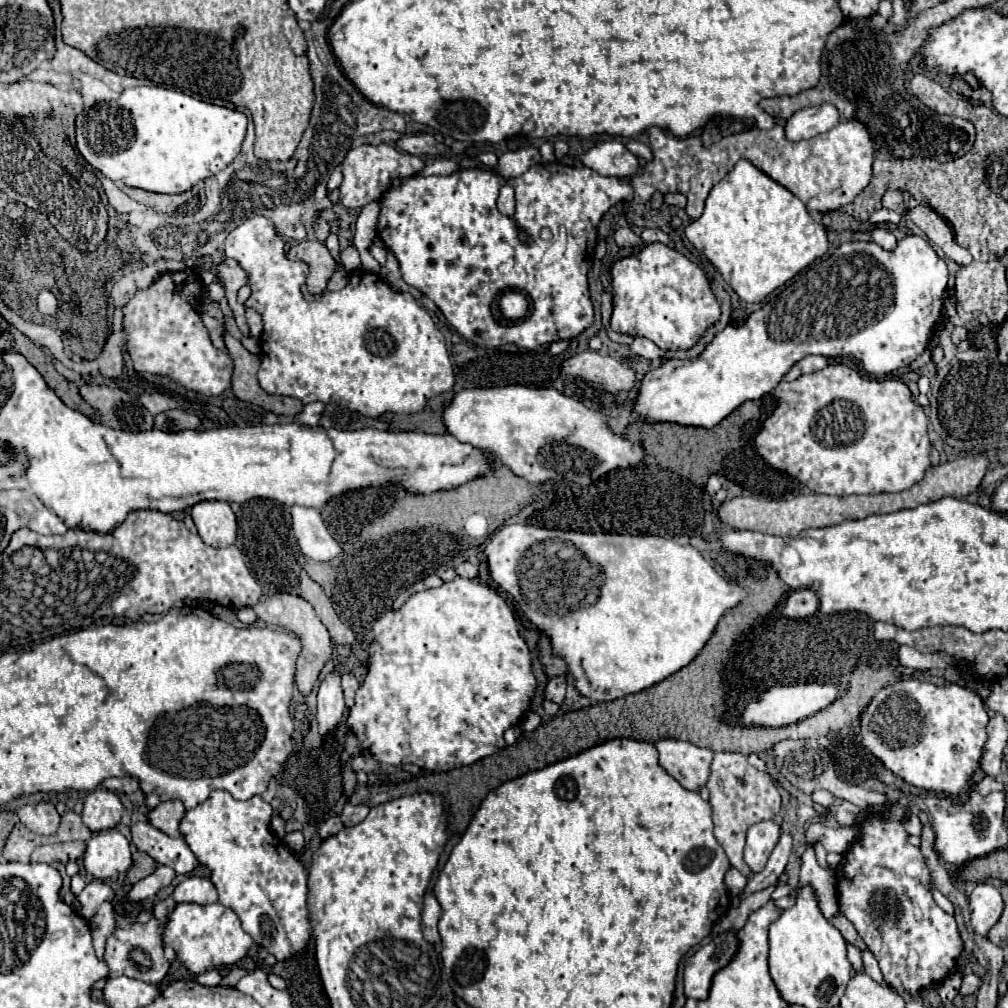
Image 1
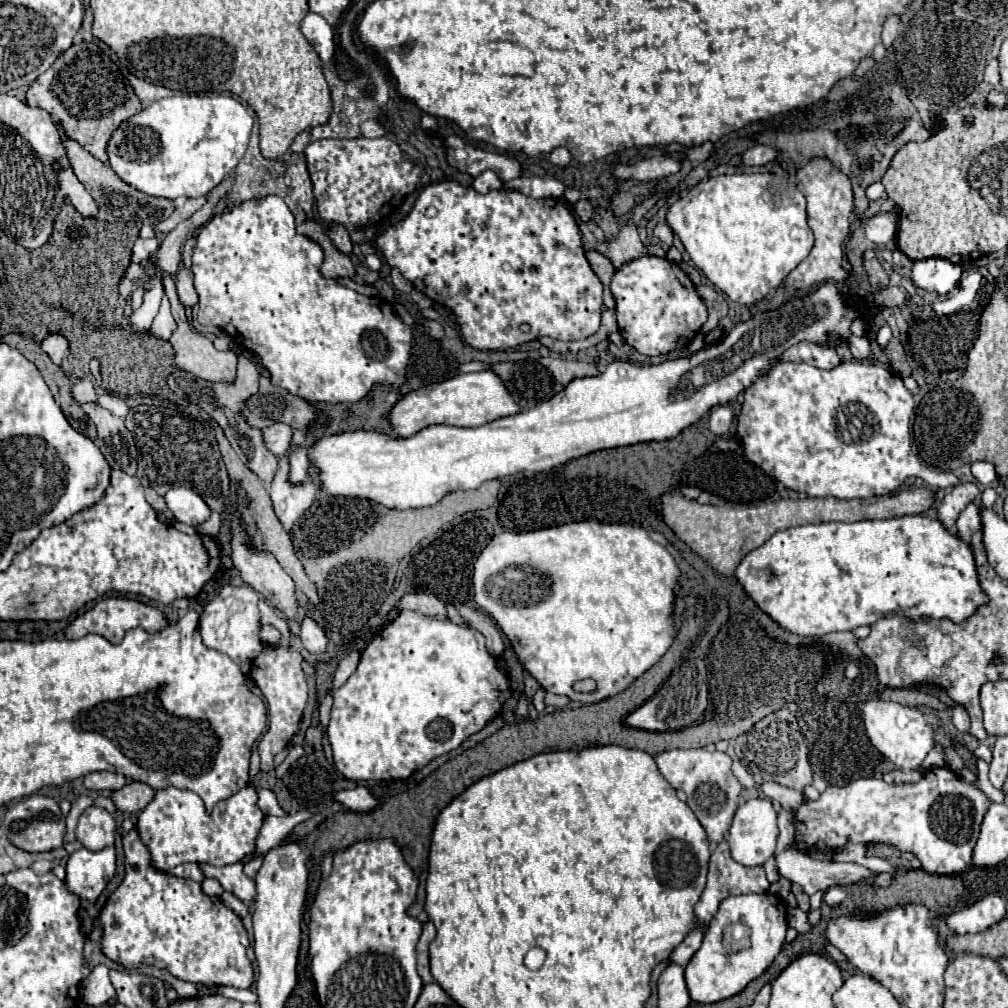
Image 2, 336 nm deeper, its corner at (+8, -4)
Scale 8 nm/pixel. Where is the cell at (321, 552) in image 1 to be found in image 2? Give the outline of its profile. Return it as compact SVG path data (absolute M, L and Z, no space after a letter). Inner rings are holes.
M292 443L290 449L278 459L278 471L276 471L272 489L270 489L270 497L274 501L274 511L286 531L292 529L292 525L304 515L304 511L316 499L316 487L312 483L312 477L308 477L304 483L290 481L290 453L296 447L300 447L300 445Z

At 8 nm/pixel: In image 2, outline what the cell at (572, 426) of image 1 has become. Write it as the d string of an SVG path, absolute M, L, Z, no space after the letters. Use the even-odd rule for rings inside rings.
M492 371L460 373L440 383L424 385L406 393L388 413L388 421L396 437L412 437L428 425L454 425L454 427L480 427L494 419L516 415L520 407L508 395L504 383Z

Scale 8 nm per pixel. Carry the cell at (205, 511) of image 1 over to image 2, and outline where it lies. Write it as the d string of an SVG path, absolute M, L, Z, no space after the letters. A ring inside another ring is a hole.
M172 487L166 495L166 505L180 523L200 525L210 517L208 505L188 487Z

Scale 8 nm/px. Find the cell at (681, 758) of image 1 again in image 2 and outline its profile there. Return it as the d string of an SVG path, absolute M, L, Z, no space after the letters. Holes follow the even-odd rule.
M674 749L674 751L662 751L656 757L656 765L664 775L664 779L674 789L682 789L686 793L688 797L686 803L694 811L702 827L706 829L710 841L714 843L724 841L742 793L742 785L730 769L732 759L728 757L728 753L722 753L722 751L710 753L706 749Z

